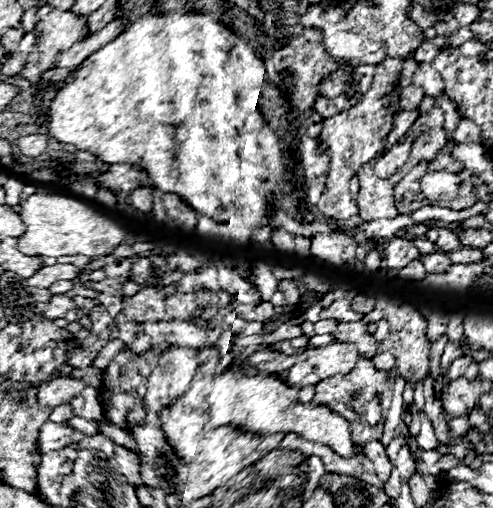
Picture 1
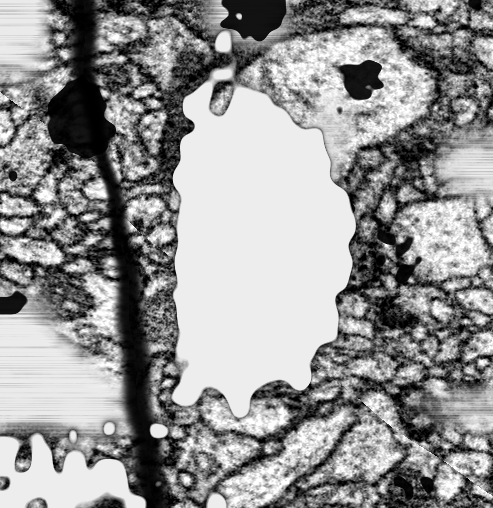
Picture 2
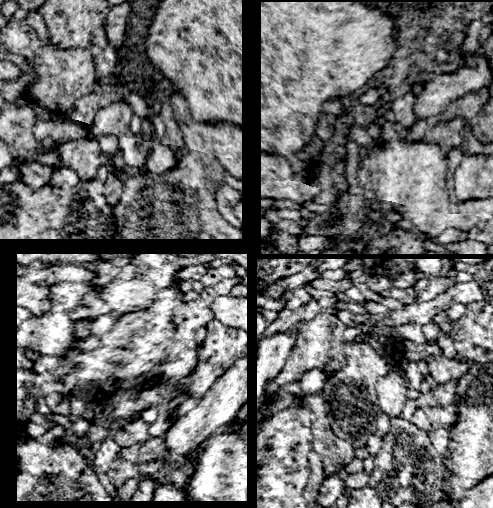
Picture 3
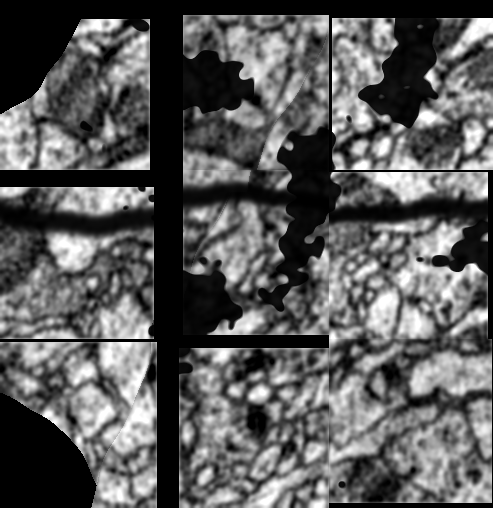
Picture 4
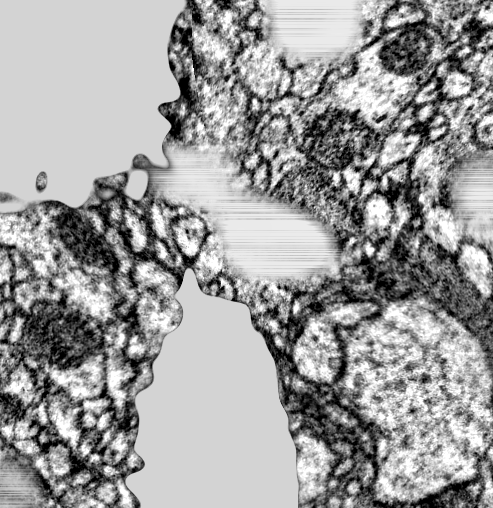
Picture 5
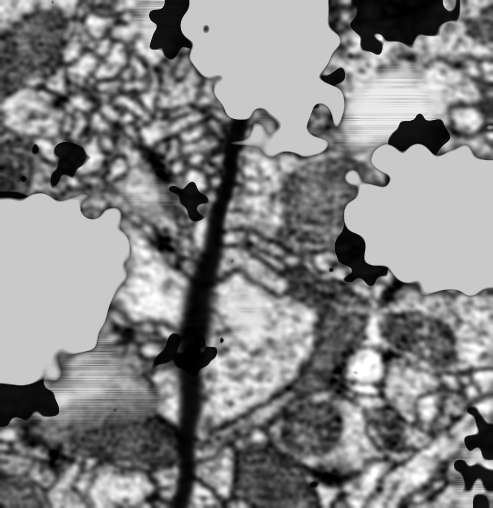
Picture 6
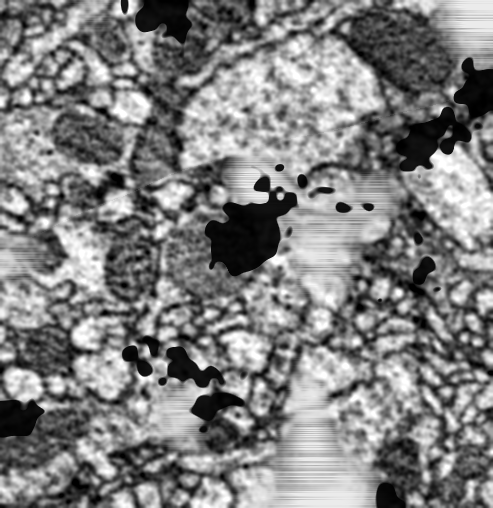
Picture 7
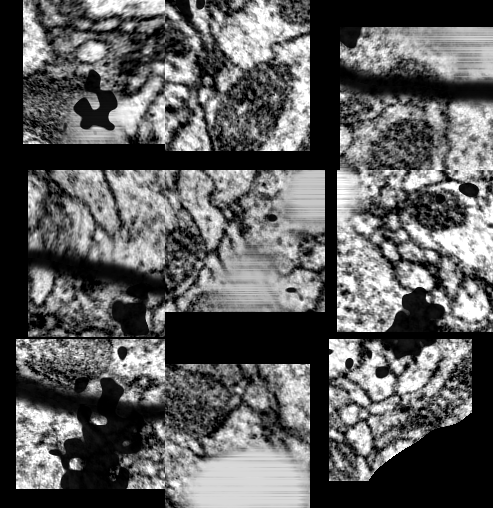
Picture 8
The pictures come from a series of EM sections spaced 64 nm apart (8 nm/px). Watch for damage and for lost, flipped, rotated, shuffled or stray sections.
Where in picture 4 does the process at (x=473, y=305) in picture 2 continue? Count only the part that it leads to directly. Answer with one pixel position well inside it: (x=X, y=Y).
(x=143, y=486)

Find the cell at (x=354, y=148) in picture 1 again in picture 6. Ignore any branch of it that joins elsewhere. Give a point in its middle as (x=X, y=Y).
(x=404, y=384)

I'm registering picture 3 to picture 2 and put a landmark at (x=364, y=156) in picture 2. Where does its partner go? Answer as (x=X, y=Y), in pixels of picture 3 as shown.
(x=333, y=112)

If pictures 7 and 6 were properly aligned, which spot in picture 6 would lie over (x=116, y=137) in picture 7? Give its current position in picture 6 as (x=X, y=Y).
(x=386, y=338)

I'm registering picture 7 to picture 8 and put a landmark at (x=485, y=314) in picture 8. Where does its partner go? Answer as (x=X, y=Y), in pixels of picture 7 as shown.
(x=129, y=209)

